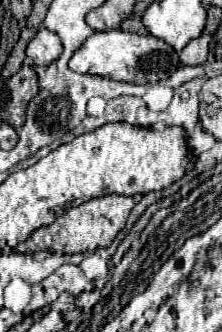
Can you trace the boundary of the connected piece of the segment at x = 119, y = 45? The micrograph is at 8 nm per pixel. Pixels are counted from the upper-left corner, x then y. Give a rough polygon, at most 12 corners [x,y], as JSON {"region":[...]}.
{"region":[[93,32],[69,60],[78,74],[155,84],[181,62],[151,34]]}

